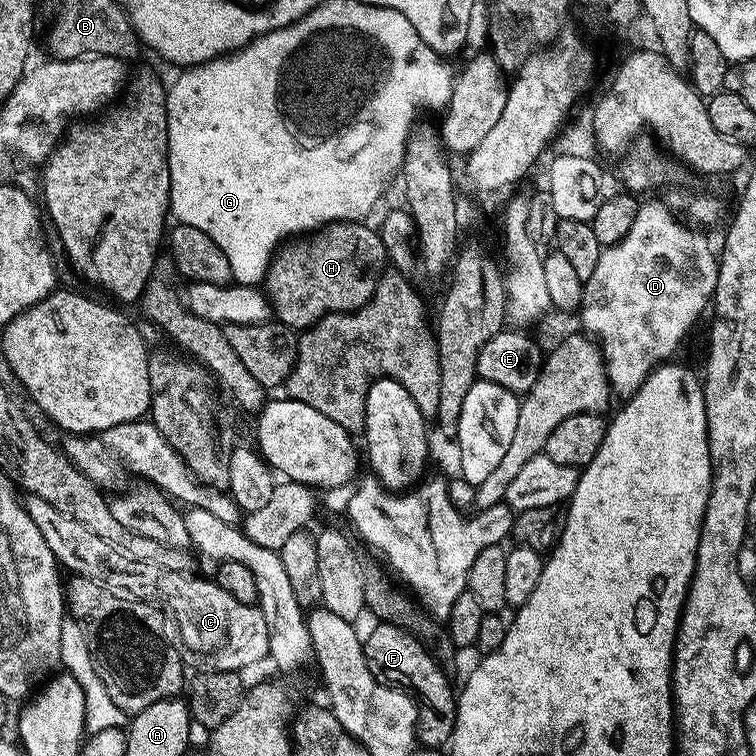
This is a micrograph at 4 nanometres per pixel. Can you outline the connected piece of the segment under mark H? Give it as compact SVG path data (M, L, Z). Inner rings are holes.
M355 220L326 224L303 238L285 243L277 251L262 284L279 323L293 330L303 330L331 312L357 312L364 307L389 267L379 231L366 225Z

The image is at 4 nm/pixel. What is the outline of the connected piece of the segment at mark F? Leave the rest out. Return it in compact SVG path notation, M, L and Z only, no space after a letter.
M383 622L375 626L377 628L364 640L364 653L370 666L370 674L374 674L374 678L378 678L378 682L386 687L396 688L411 696L416 705L416 738L423 747L439 749L440 744L447 745L456 725L457 697L444 673L447 671L412 633Z

